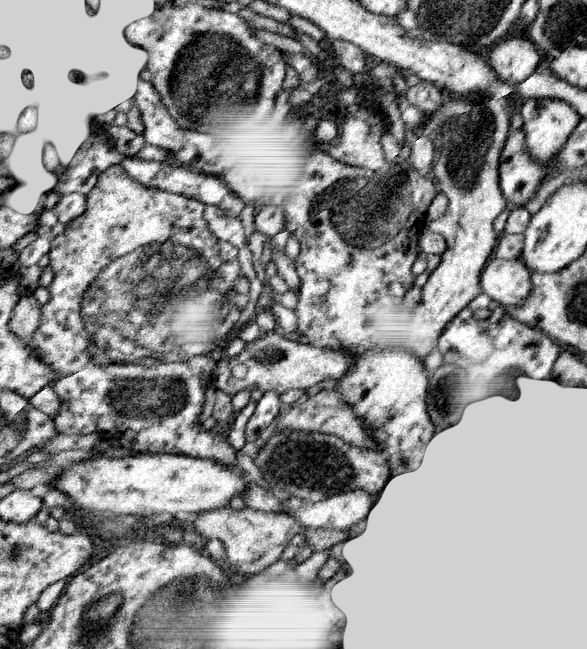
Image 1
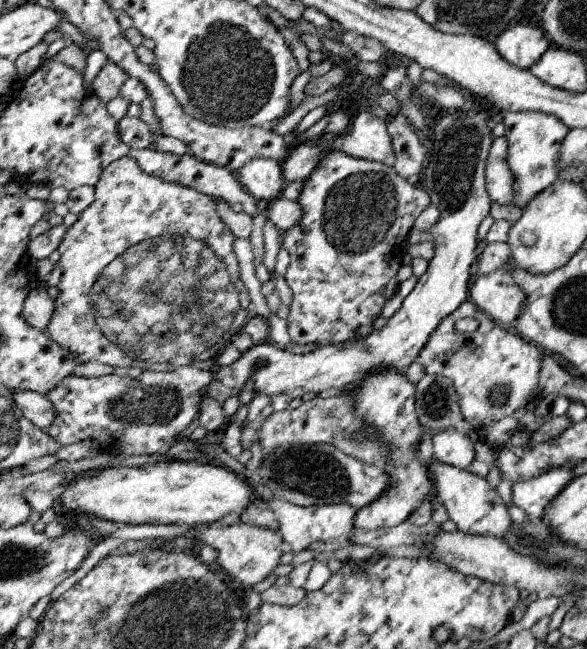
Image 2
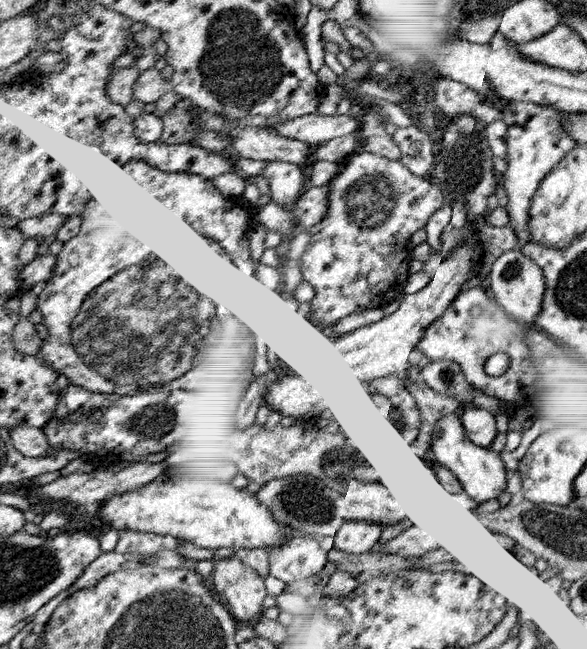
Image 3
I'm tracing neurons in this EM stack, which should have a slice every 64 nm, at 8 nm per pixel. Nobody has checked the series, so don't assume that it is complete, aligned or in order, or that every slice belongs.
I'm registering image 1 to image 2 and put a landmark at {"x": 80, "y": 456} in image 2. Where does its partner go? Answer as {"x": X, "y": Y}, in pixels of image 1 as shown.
{"x": 91, "y": 448}

